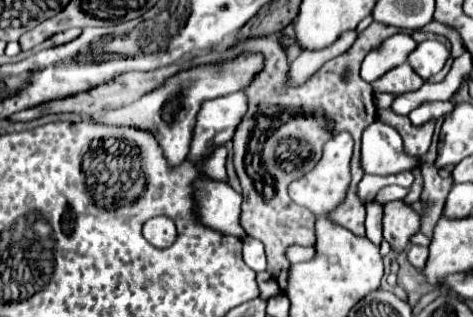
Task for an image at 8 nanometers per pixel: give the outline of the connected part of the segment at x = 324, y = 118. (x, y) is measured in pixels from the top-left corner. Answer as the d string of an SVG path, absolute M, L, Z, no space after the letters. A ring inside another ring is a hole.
M370 24L352 44L352 48L330 62L326 62L304 86L284 88L284 76L288 70L286 56L278 44L276 36L250 38L228 50L222 50L218 58L222 62L234 60L242 54L262 54L264 68L254 76L254 80L244 88L248 96L248 110L238 124L232 144L234 144L234 168L242 180L241 225L246 234L258 238L266 248L268 270L258 274L260 296L270 298L286 290L286 274L290 262L284 256L284 248L290 244L312 246L316 242L316 216L302 206L296 206L288 196L288 184L312 170L322 154L322 142L330 140L334 134L346 130L354 138L352 154L352 182L348 186L348 204L340 204L330 216L336 224L348 228L356 236L366 236L364 204L358 202L356 184L364 176L360 168L360 136L370 122L376 120L376 106L372 104L370 84L360 78L360 64L370 50L376 50L382 40L400 32L392 26ZM340 214L340 218L338 218Z

